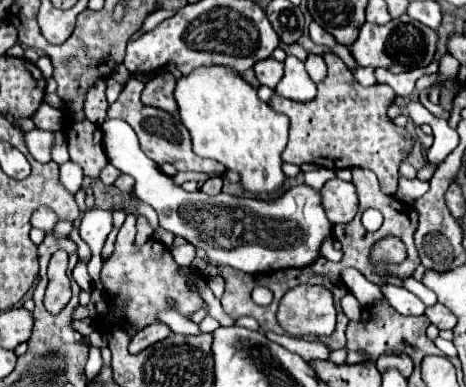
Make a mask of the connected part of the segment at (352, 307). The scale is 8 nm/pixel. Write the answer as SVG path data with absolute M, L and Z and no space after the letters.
M352 293L344 295L344 297L342 297L342 301L340 301L340 305L342 305L342 311L344 311L344 315L346 315L348 319L356 319L356 321L360 319L362 307L360 307L358 299L354 299L354 295L352 295Z

